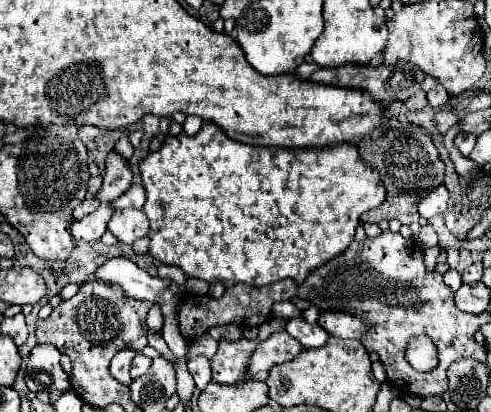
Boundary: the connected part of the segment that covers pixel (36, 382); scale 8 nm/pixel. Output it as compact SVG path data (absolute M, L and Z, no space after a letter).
M39 343L31 349L27 369L25 369L25 383L29 391L69 391L69 375L63 373L59 365L61 353L51 347L51 343Z

